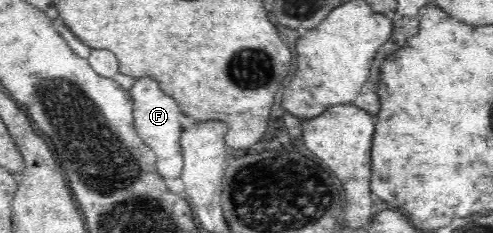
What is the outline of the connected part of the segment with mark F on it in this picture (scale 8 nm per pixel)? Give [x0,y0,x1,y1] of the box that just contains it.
[130,75,184,194]

